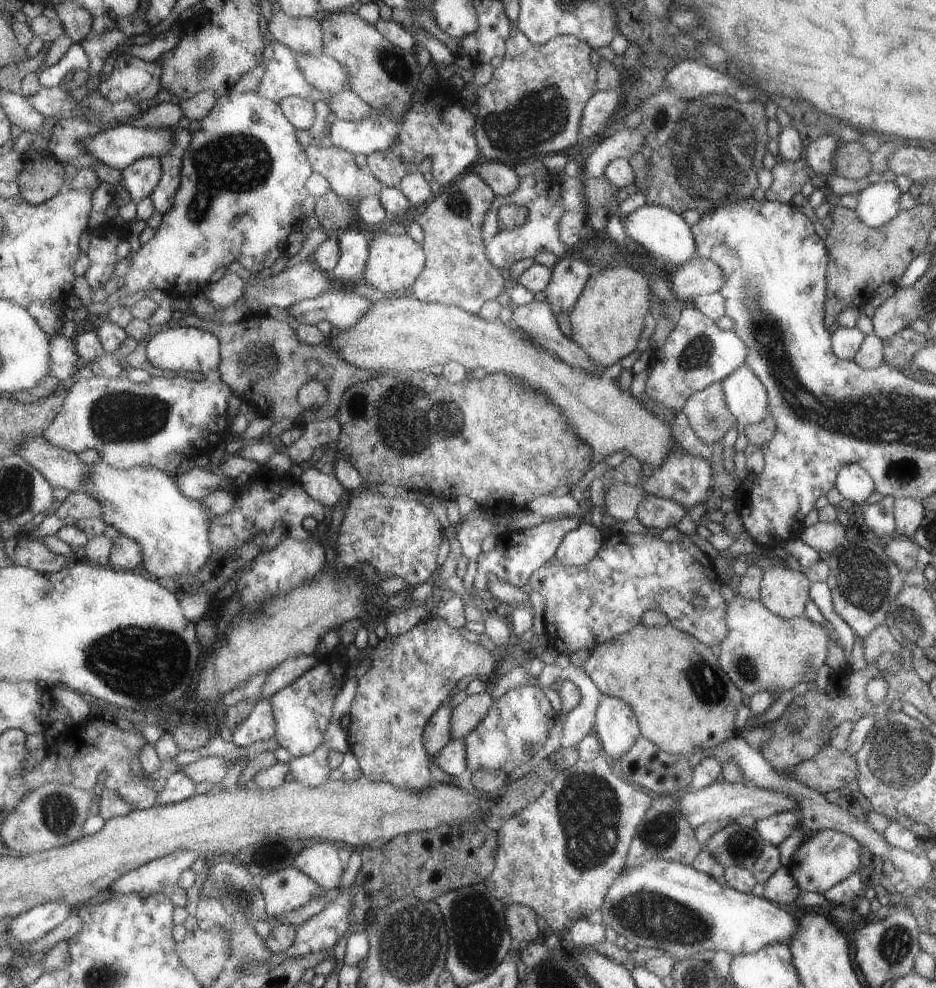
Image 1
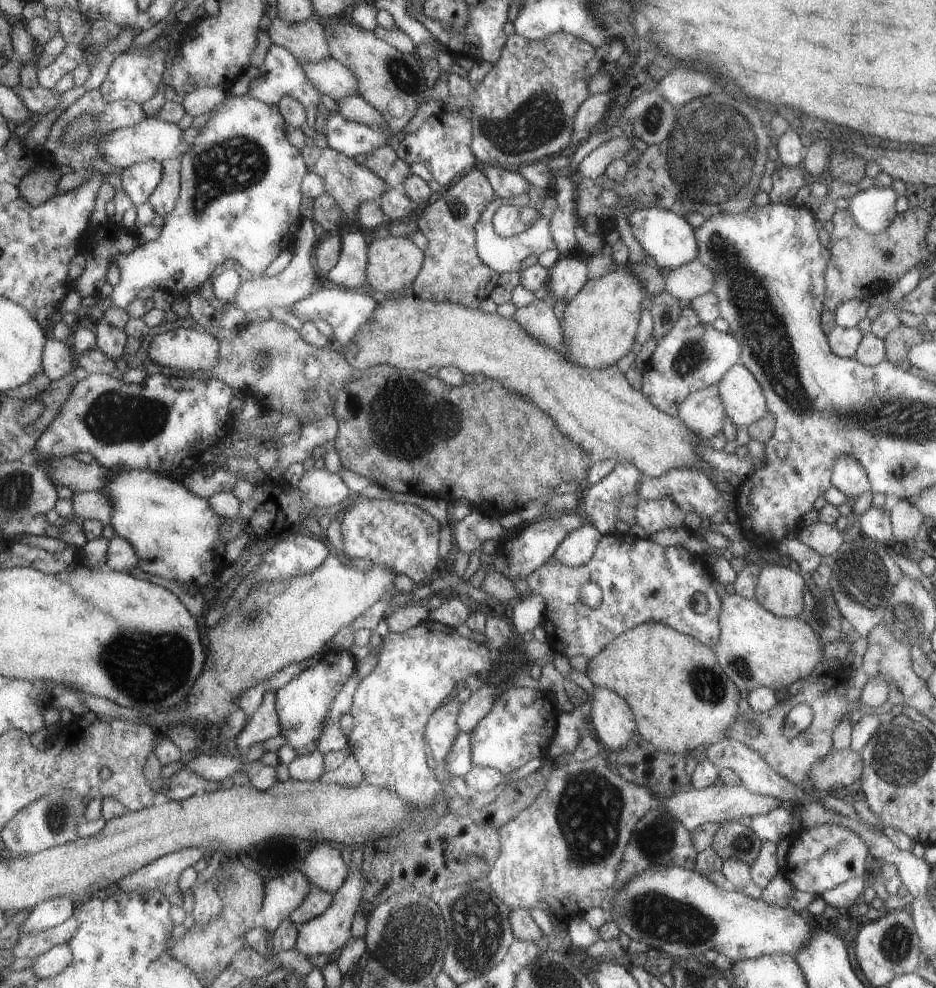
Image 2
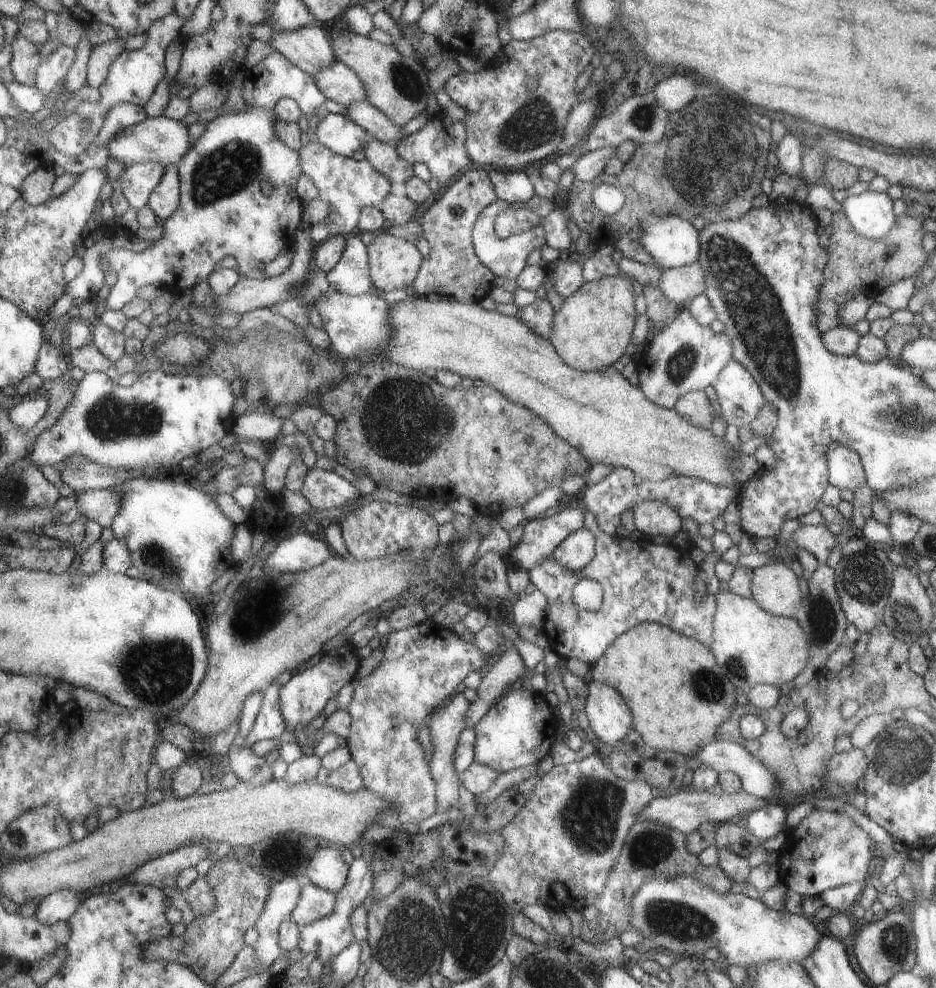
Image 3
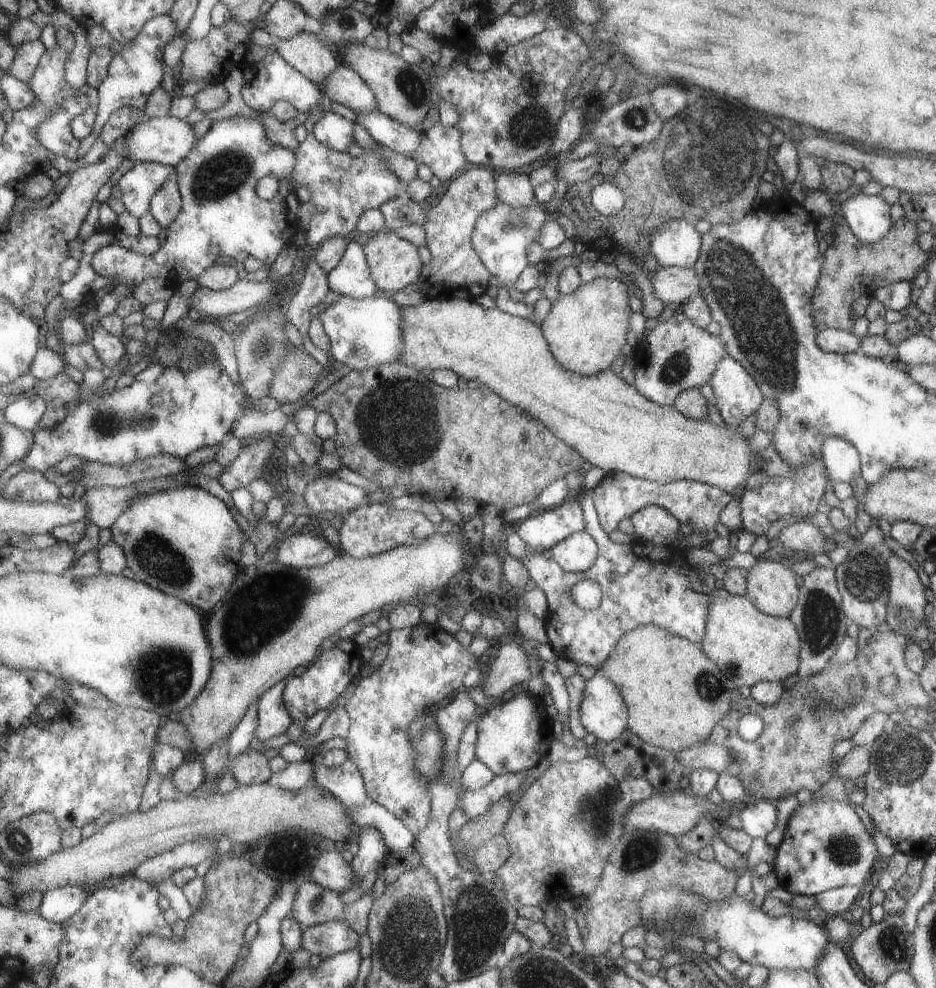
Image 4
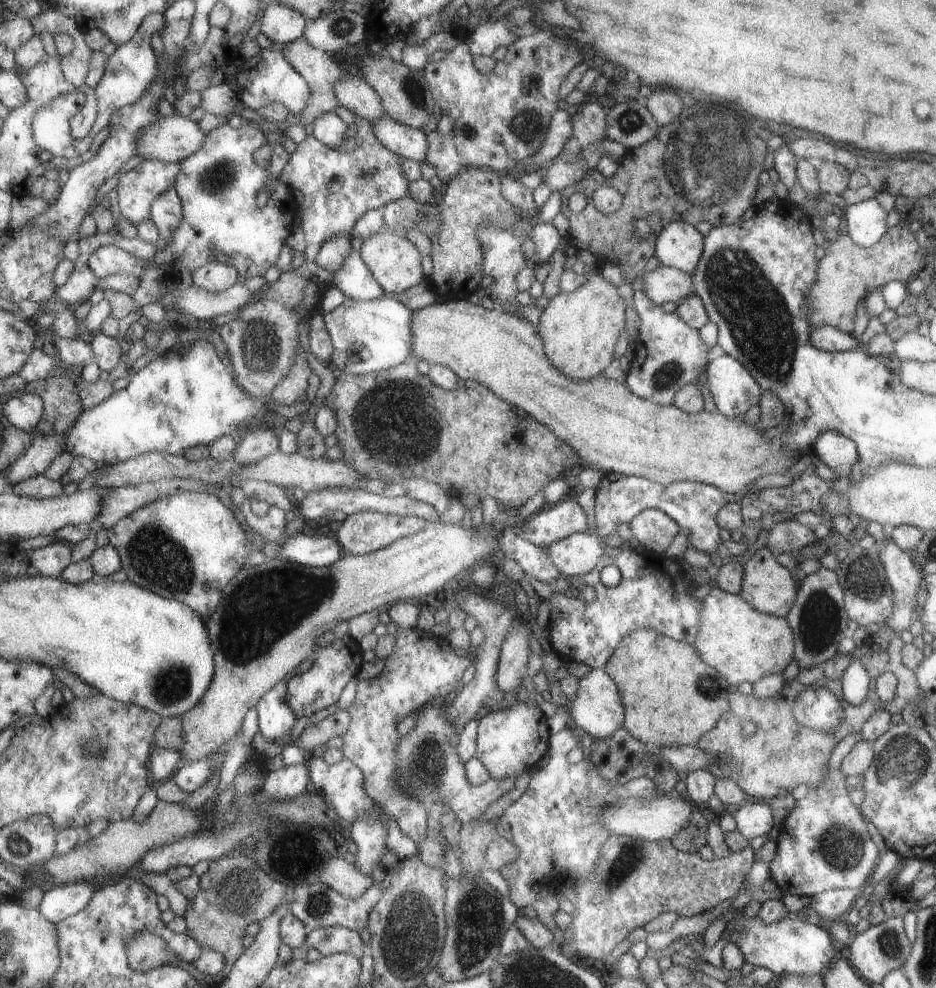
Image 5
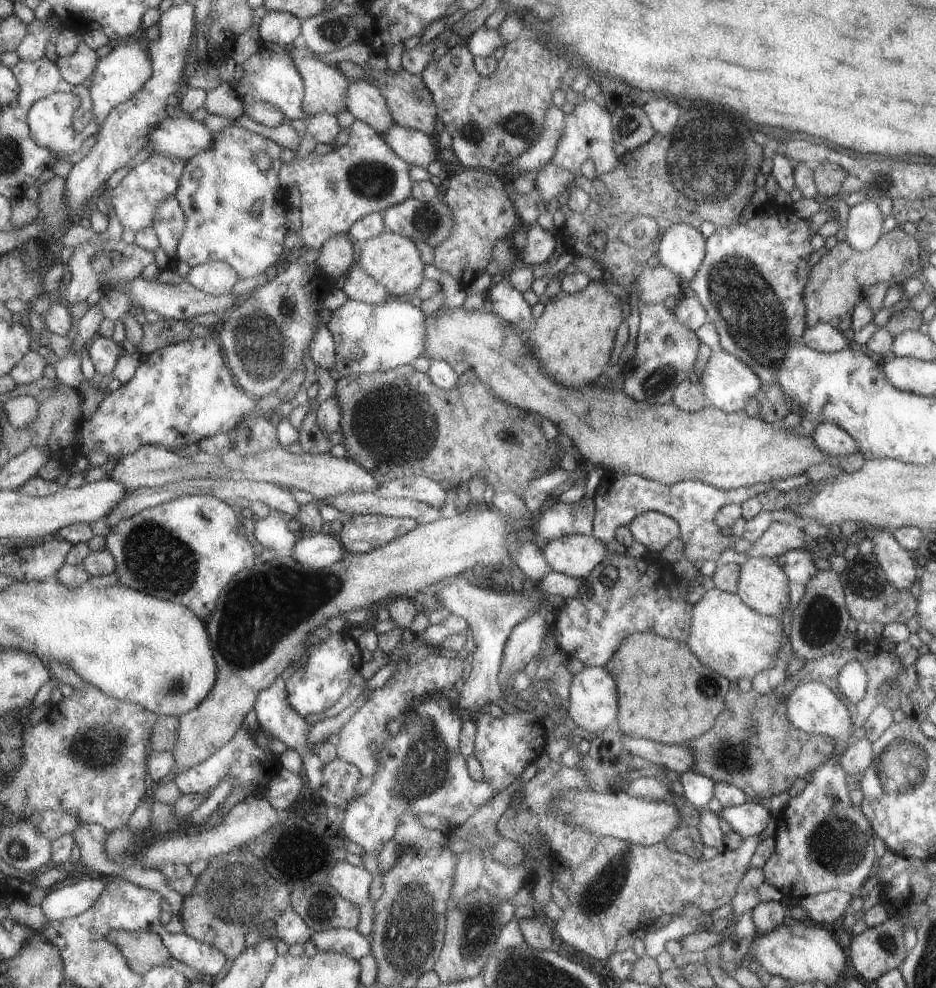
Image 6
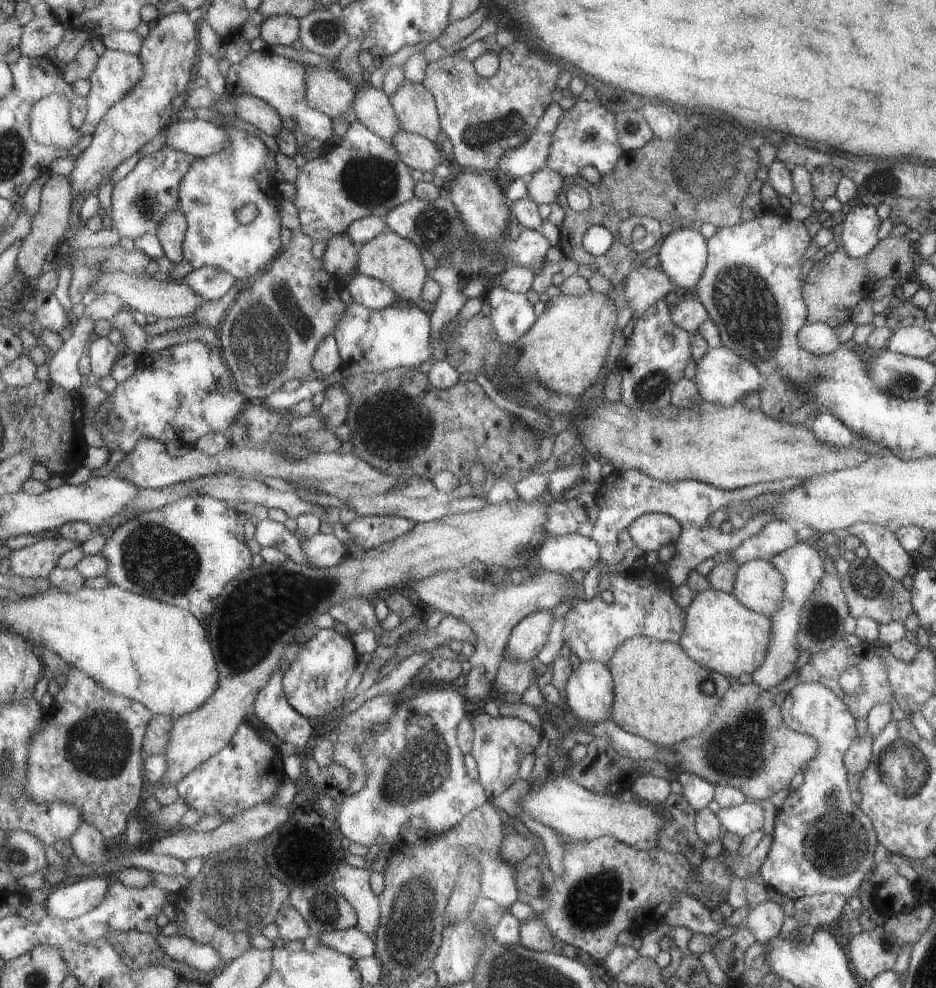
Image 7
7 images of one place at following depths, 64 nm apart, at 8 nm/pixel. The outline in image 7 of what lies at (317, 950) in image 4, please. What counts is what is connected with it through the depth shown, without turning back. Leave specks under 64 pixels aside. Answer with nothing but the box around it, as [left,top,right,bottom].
[319,927,377,960]

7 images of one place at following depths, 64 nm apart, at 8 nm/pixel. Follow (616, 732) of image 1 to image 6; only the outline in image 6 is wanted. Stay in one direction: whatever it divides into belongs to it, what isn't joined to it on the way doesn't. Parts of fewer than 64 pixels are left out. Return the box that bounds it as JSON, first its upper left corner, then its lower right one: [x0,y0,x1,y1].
[564,667,618,737]

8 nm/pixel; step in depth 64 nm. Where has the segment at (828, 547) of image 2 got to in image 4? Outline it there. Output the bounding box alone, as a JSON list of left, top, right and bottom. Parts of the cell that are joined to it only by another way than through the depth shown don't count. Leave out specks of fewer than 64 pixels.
[774,523,832,567]

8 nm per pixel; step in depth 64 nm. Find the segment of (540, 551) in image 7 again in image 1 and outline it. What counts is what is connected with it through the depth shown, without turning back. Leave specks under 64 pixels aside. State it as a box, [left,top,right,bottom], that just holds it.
[555,521,605,566]

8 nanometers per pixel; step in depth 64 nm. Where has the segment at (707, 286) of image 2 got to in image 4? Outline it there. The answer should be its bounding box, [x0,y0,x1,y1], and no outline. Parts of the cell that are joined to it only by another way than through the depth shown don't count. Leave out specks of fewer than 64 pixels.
[649,267,700,309]

